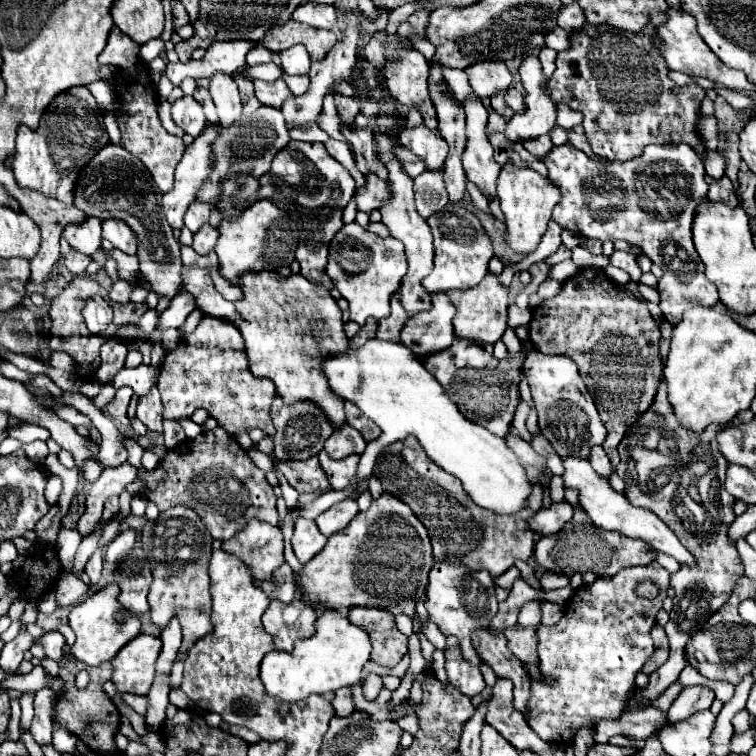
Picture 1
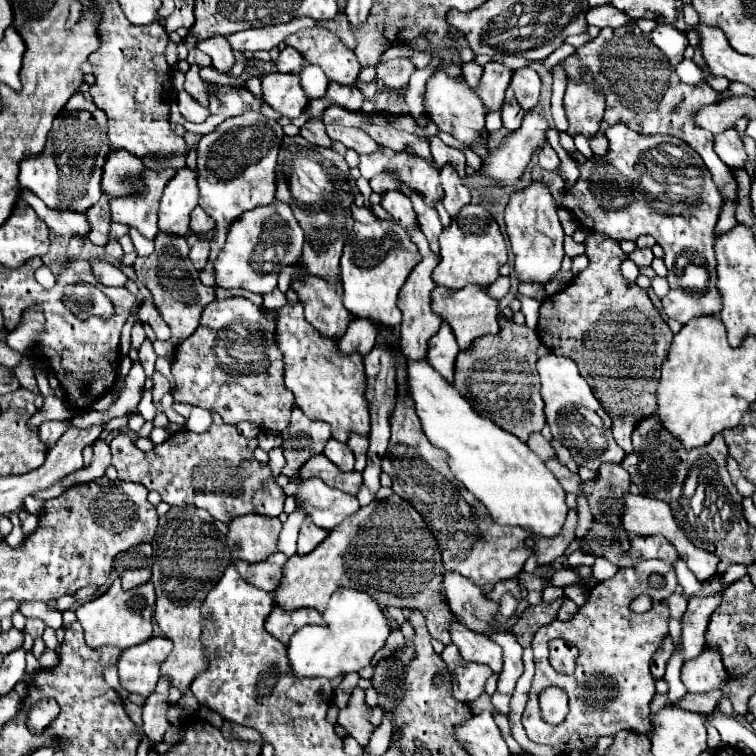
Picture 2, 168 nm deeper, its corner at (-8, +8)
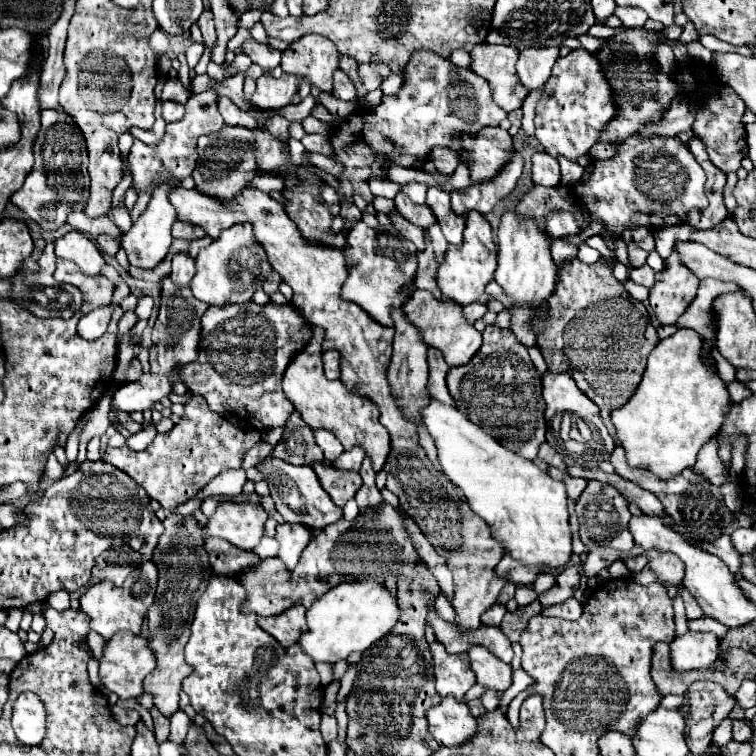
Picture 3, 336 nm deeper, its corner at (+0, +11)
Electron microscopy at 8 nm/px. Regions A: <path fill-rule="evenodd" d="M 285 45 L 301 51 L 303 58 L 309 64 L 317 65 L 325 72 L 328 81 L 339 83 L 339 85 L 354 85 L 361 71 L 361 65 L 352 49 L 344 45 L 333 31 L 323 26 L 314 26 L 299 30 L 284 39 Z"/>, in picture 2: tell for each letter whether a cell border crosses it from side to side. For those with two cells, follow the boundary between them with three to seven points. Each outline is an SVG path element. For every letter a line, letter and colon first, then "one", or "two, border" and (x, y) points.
A: one

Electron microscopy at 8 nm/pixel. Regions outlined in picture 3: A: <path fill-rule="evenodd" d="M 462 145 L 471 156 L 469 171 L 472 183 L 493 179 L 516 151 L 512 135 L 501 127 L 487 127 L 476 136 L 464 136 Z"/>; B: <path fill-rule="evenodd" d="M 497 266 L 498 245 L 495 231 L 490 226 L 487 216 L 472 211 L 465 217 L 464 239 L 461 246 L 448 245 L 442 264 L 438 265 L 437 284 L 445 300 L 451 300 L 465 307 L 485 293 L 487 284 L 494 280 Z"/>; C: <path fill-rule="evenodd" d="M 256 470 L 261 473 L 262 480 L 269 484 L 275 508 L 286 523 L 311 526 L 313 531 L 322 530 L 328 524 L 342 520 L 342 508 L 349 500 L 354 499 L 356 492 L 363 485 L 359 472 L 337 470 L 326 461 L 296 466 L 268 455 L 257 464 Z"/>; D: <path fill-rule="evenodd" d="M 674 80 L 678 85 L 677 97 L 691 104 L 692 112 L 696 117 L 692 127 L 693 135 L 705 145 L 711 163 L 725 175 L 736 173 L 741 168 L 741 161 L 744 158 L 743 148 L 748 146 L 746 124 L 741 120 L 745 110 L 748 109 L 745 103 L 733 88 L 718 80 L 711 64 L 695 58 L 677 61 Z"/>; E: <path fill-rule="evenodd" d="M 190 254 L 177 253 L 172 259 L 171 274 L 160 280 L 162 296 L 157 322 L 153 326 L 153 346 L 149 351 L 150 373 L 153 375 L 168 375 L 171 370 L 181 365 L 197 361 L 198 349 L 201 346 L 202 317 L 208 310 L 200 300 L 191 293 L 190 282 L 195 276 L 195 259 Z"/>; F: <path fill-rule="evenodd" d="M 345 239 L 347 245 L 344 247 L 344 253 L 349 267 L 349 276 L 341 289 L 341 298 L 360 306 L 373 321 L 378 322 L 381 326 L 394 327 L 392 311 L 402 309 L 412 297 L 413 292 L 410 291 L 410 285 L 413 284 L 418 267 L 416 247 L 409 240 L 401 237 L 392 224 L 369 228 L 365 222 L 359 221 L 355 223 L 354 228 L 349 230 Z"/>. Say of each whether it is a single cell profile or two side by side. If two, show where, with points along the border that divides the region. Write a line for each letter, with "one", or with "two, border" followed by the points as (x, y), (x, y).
A: one
B: one
C: two, border (312, 465), (311, 467), (320, 486), (341, 509)
D: one
E: two, border (167, 275), (178, 288), (188, 288)
F: one

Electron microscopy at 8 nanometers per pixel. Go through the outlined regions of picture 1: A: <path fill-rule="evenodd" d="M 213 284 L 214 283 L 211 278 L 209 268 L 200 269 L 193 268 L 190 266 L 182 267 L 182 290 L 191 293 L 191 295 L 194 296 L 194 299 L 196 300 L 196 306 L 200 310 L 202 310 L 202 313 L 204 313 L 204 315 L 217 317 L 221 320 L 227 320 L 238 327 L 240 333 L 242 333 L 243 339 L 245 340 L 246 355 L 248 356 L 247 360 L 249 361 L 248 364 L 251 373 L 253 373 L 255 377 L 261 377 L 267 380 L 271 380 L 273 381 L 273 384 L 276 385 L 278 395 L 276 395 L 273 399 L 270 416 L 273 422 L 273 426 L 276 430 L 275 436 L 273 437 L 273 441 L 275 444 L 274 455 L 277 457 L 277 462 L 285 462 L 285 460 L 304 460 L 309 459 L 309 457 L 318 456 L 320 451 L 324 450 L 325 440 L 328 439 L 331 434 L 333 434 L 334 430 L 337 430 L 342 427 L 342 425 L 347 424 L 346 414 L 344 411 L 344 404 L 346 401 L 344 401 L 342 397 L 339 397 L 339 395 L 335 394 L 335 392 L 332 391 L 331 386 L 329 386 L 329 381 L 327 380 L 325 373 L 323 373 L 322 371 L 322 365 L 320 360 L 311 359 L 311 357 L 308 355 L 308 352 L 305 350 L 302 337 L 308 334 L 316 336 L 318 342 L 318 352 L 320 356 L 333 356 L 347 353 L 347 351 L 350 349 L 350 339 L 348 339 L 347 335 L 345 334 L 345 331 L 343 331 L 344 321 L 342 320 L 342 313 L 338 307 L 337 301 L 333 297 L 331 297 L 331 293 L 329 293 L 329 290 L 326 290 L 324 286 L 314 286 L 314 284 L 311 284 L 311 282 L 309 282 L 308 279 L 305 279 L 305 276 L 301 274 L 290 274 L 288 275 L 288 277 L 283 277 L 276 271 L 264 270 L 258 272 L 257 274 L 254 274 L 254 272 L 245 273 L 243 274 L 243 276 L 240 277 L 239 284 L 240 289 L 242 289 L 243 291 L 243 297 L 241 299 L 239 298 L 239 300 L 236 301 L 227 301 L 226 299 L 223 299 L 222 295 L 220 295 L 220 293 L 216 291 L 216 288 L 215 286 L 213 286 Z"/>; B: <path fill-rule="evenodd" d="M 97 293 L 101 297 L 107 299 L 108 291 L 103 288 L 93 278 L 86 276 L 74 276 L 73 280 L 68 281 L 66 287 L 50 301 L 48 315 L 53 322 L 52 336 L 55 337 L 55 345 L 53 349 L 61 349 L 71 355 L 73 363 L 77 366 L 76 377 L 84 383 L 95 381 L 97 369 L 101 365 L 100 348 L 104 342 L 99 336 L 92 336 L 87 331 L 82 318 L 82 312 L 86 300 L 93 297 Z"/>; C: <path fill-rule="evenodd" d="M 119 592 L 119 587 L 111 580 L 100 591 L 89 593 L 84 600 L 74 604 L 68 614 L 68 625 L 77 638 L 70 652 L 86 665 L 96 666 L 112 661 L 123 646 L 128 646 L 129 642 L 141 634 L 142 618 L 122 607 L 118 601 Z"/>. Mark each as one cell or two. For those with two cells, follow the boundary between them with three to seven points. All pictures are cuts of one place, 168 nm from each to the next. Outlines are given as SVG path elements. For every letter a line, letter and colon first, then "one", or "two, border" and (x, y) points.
A: two, border (278, 395), (286, 403), (296, 400), (312, 401), (320, 408), (328, 423), (334, 429)
B: one
C: one

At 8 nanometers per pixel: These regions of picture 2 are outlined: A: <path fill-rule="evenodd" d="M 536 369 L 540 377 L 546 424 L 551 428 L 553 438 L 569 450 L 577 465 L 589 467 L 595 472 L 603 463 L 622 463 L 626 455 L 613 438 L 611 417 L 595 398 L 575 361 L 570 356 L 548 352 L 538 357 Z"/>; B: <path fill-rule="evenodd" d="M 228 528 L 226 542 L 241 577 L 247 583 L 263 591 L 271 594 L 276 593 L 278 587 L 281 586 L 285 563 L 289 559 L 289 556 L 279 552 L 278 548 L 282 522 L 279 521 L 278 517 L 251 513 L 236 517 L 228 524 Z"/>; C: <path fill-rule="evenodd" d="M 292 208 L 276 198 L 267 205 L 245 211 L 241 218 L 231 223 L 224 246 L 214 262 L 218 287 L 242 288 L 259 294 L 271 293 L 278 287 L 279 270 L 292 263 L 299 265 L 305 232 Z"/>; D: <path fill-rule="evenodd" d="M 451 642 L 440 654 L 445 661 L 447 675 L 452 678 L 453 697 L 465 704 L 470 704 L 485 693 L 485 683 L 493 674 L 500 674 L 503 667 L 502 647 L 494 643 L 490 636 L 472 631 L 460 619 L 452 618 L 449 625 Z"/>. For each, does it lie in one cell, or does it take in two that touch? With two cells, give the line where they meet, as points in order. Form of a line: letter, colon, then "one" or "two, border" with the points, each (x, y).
A: one
B: two, border (278, 552), (274, 552), (258, 562), (246, 562), (240, 559), (233, 560)
C: one
D: two, border (452, 641), (463, 658), (473, 662), (481, 662), (493, 673)

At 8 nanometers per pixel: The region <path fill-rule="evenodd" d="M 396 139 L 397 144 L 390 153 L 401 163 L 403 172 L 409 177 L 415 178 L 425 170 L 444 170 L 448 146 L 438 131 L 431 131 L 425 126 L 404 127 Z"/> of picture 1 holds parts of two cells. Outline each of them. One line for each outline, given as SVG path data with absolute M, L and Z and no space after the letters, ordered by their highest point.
M425 126L412 129L404 127L396 139L398 145L405 147L425 163L426 171L442 172L444 170L448 146L438 131L431 131Z
M398 143L395 144L395 147L393 147L390 153L401 163L403 172L409 175L409 177L415 178L417 175L425 172L425 163L419 160L417 155L414 155L414 153L411 153L405 147L401 147Z

